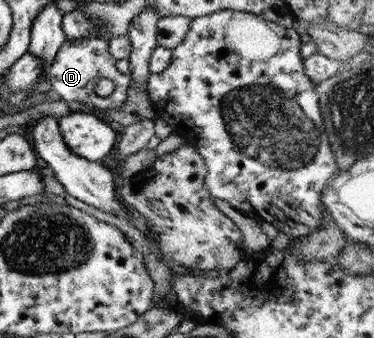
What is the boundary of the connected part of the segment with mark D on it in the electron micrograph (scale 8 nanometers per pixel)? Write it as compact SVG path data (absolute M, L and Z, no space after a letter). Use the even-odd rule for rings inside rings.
M104 37L86 38L86 39L66 39L58 48L58 51L53 57L53 62L48 66L45 73L45 81L49 83L50 90L56 92L64 102L76 101L76 103L83 103L85 107L93 107L94 113L102 113L100 116L103 118L103 113L110 109L118 109L126 99L126 91L131 84L131 77L128 74L120 73L116 69L116 60L110 56L107 48L108 39ZM100 79L108 79L114 84L112 95L107 97L97 97L94 93L94 87Z

